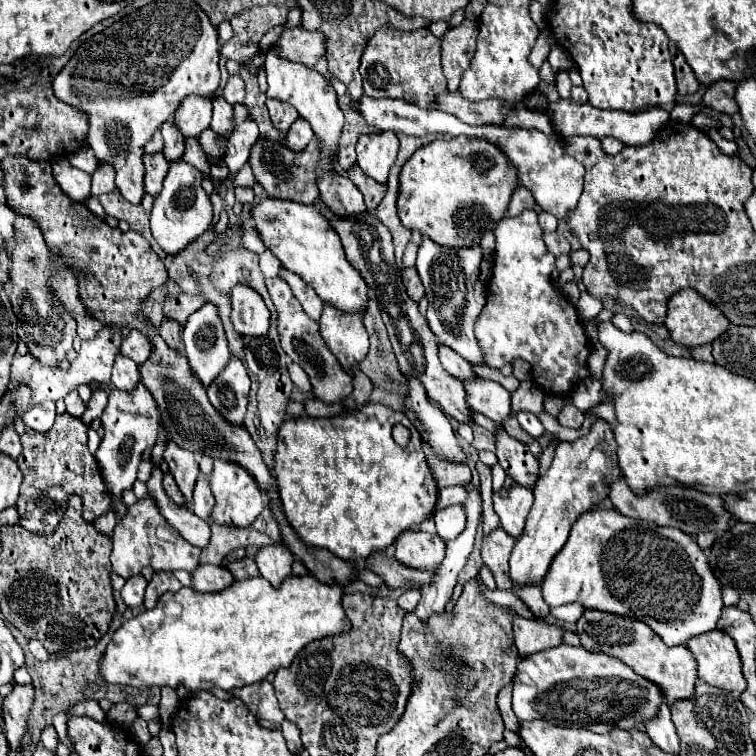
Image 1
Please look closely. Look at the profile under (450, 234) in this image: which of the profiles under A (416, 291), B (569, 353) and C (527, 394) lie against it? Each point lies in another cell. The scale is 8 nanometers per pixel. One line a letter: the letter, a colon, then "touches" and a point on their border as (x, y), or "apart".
A: apart
B: touches (499, 220)
C: apart

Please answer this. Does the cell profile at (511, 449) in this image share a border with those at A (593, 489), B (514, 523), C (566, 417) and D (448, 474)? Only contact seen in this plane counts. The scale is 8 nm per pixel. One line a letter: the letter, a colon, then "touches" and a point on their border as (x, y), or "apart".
A: touches (536, 481)
B: touches (524, 486)
C: apart
D: apart

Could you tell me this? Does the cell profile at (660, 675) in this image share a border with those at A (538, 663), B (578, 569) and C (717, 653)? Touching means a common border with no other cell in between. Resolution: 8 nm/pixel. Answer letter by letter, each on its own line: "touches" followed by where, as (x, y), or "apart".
A: touches (628, 666)
B: touches (638, 620)
C: touches (696, 660)

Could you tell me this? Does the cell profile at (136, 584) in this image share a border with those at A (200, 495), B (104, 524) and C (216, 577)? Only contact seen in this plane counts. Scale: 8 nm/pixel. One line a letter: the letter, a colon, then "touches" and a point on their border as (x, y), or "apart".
A: apart
B: apart
C: apart

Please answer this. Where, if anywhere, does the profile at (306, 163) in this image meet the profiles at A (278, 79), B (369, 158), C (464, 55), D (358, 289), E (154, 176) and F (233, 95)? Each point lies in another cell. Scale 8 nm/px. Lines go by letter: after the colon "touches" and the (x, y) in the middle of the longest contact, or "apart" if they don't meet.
A: touches (318, 146)
B: apart
C: apart
D: touches (290, 200)
E: apart
F: apart

